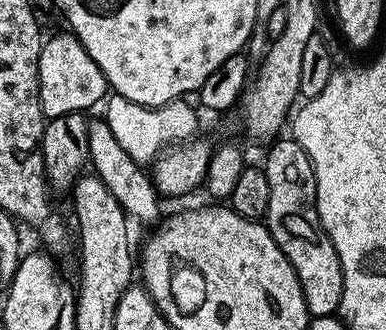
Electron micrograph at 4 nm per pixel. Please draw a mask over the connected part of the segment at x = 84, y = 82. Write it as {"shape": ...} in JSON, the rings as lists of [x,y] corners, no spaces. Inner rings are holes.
{"shape":[[[63,31],[55,37],[47,36],[43,40],[42,50],[38,56],[38,94],[43,118],[90,111],[98,100],[99,104],[107,96],[107,93],[104,71],[96,67],[96,59],[88,55],[86,48],[73,33]]]}

